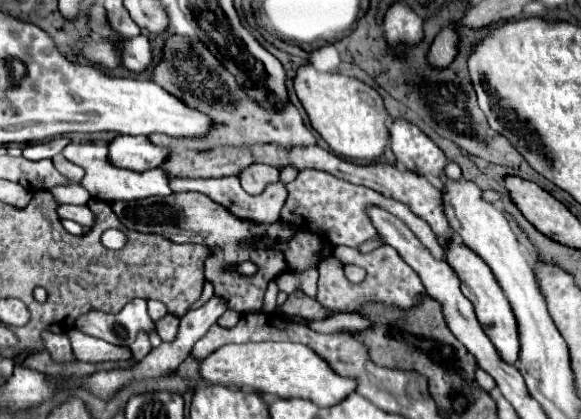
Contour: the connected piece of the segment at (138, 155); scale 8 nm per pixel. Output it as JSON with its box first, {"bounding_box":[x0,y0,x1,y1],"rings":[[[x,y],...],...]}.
{"bounding_box":[110,135,168,171],"rings":[[[118,135],[110,143],[110,161],[116,167],[132,169],[132,171],[146,171],[154,169],[168,157],[168,147],[154,145],[148,137],[132,137],[132,135]]]}

